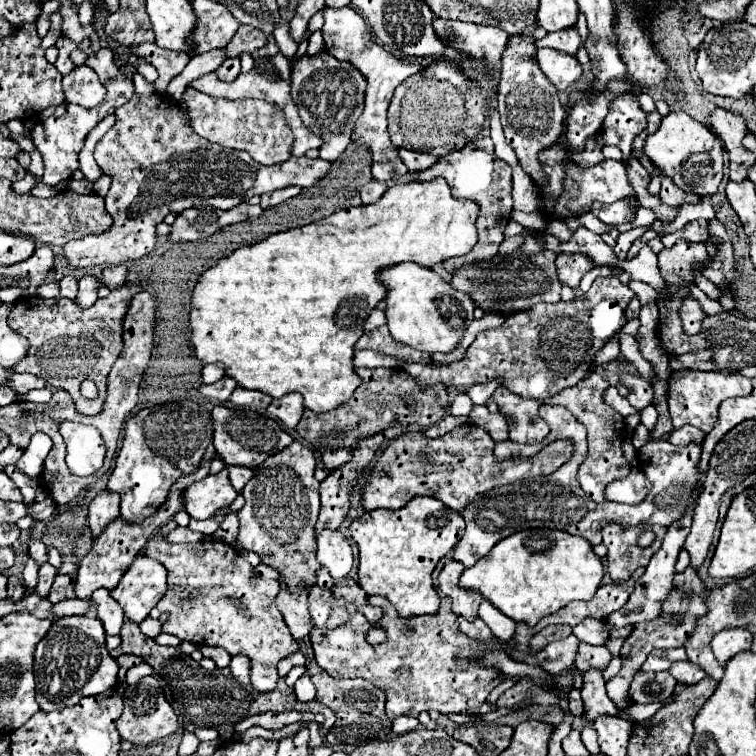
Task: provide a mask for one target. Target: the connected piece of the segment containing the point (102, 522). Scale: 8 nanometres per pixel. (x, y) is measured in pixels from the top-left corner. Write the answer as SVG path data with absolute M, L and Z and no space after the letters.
M107 489L101 491L91 503L89 503L89 515L87 515L87 523L89 529L93 533L93 537L97 537L101 533L101 529L113 521L119 515L119 497L117 493L109 493Z

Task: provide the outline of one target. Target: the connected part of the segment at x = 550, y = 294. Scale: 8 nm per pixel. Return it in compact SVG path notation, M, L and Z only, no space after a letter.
M513 251L505 257L493 257L489 261L479 261L475 265L467 265L461 269L461 273L453 275L451 285L463 293L467 293L479 307L485 311L501 311L501 313L515 313L533 307L539 301L545 303L557 303L561 293L561 281L557 279L555 271L555 251L545 253L523 253Z

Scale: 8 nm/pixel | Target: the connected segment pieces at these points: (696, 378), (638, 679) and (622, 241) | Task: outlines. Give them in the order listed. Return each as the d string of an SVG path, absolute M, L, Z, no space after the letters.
M673 371L669 377L669 413L673 419L673 427L679 429L681 425L695 425L703 433L709 433L717 421L717 409L721 401L729 397L749 395L751 381L741 373L721 373L721 371Z
M637 673L631 681L629 687L629 695L635 703L661 703L667 697L671 697L673 687L675 687L675 679L667 673Z
M642 226L633 227L631 231L621 233L619 239L617 239L617 245L613 247L613 253L617 253L617 259L625 259L625 257L627 257L627 251L629 251L629 247L631 247L631 243L633 243L637 237L641 237L641 235L648 230L648 226Z

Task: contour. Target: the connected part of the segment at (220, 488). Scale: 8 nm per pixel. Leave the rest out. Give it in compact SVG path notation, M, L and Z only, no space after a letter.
M227 469L217 475L207 475L201 481L189 485L183 493L183 507L193 519L209 519L223 505L231 505L237 491L229 483Z

